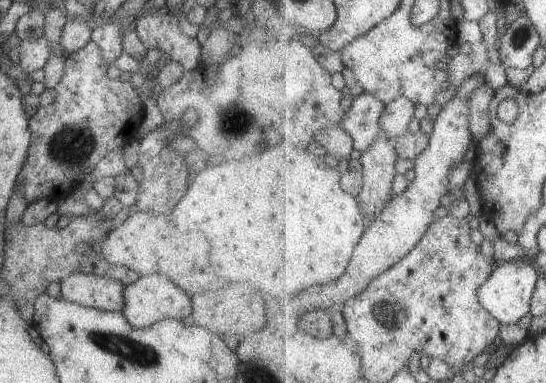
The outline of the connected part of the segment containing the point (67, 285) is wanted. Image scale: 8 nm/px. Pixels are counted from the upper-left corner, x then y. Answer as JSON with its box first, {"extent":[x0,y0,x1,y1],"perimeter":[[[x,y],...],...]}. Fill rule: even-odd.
{"extent":[61,273,124,311],"perimeter":[[[72,273],[63,278],[61,296],[64,300],[103,311],[124,310],[124,285],[116,279]]]}

